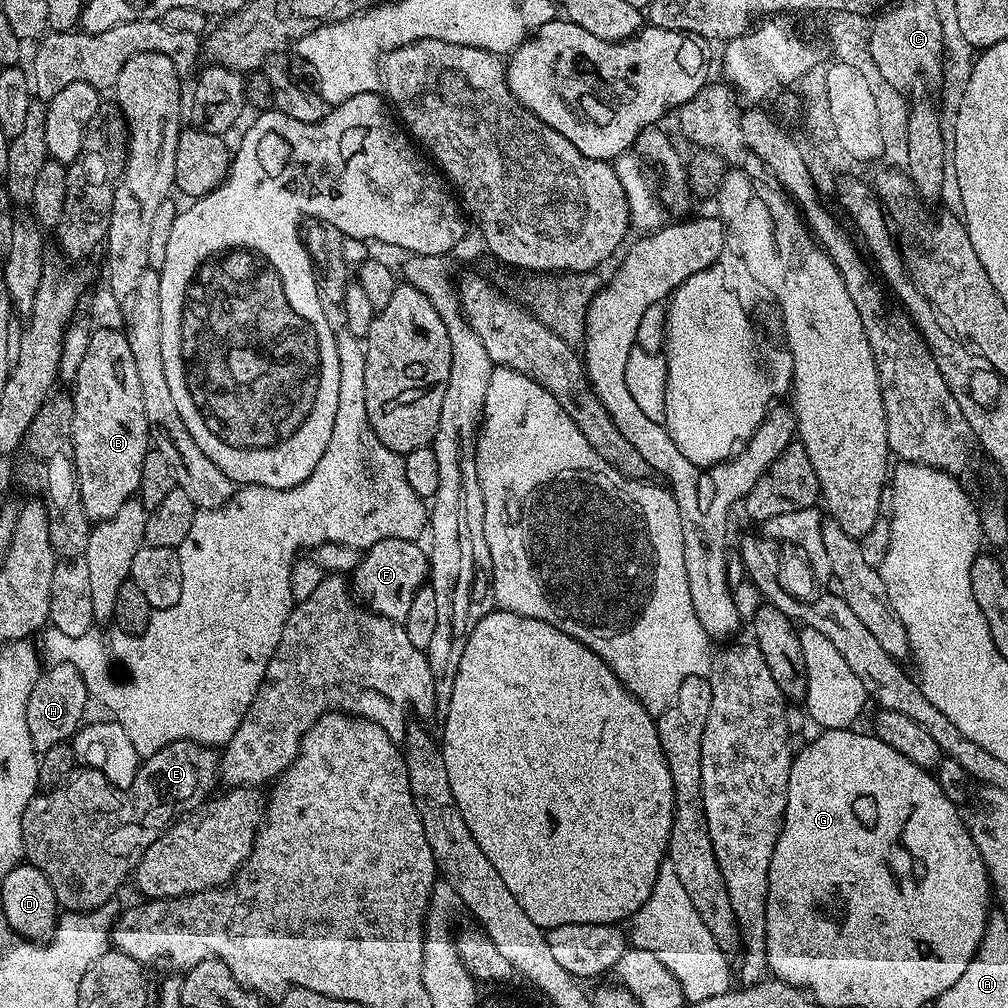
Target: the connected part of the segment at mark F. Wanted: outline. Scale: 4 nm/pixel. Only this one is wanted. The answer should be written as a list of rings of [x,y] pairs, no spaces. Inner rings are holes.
[[[382,538],[374,542],[363,553],[361,564],[351,571],[356,578],[357,588],[365,605],[378,616],[402,622],[406,618],[406,610],[410,610],[410,602],[419,588],[425,587],[430,576],[430,556],[420,549],[415,540],[402,538]]]

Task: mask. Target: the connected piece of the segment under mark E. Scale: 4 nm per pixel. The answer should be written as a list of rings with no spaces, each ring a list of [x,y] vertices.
[[[179,740],[178,742],[170,742],[166,746],[162,746],[162,750],[158,750],[153,756],[147,757],[141,763],[140,768],[136,772],[134,782],[128,788],[114,788],[108,783],[108,779],[101,772],[93,768],[84,768],[77,771],[72,779],[66,781],[60,788],[49,788],[47,790],[37,791],[35,796],[30,798],[30,802],[26,806],[26,810],[22,814],[22,842],[24,843],[24,860],[29,864],[33,864],[38,870],[42,870],[42,874],[46,874],[46,882],[50,882],[50,890],[54,890],[54,898],[57,905],[65,913],[69,912],[92,912],[96,908],[101,908],[106,902],[110,902],[117,895],[115,892],[124,884],[124,879],[131,877],[135,873],[138,862],[142,858],[142,854],[146,854],[146,850],[154,842],[158,842],[165,831],[179,819],[187,817],[189,814],[195,813],[213,795],[212,787],[218,784],[218,773],[220,771],[220,756],[217,749],[209,748],[207,744],[195,744],[193,740]]]

